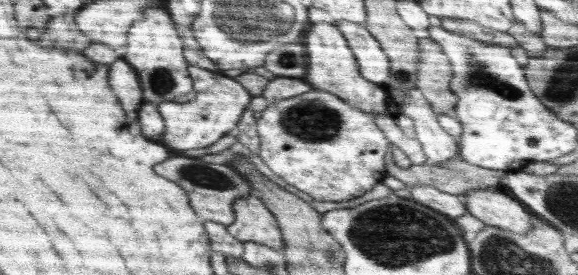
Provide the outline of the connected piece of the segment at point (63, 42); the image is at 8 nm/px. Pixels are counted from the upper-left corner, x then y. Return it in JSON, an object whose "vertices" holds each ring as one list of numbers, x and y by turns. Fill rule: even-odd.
{"vertices":[[57,16,47,22,47,28,41,34,41,46,59,46,59,48,73,48,83,50,91,40,77,30,73,16]]}

